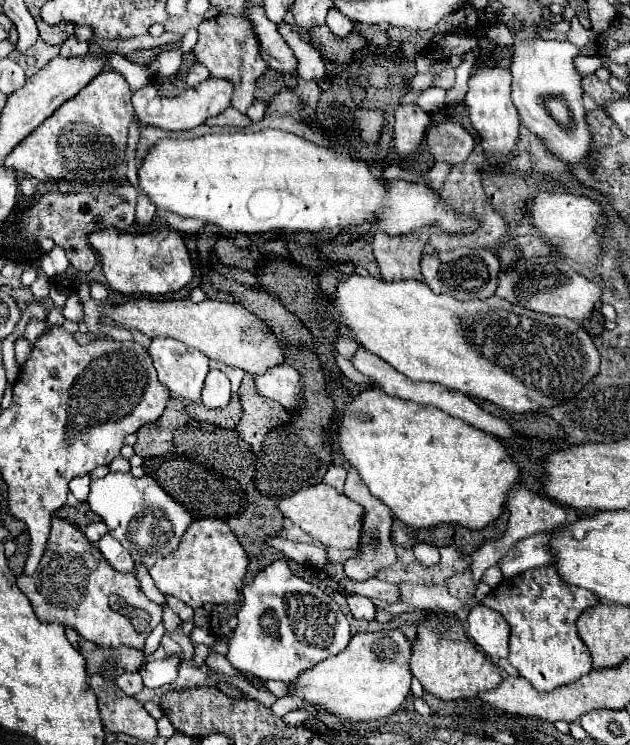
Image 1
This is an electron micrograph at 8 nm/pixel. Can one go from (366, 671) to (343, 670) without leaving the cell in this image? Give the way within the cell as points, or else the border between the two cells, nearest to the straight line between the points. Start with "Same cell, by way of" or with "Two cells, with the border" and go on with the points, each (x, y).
Same cell, by way of (355, 674)

